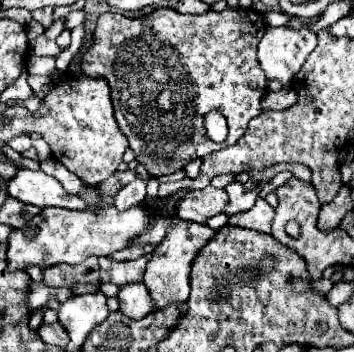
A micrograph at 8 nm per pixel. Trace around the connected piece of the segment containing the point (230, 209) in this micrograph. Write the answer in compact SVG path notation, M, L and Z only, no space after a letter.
M230 183L226 185L226 193L230 197L228 201L228 207L224 207L224 215L234 215L234 213L240 213L240 211L248 211L254 201L258 199L258 189L252 189L252 191L246 191L242 183Z

